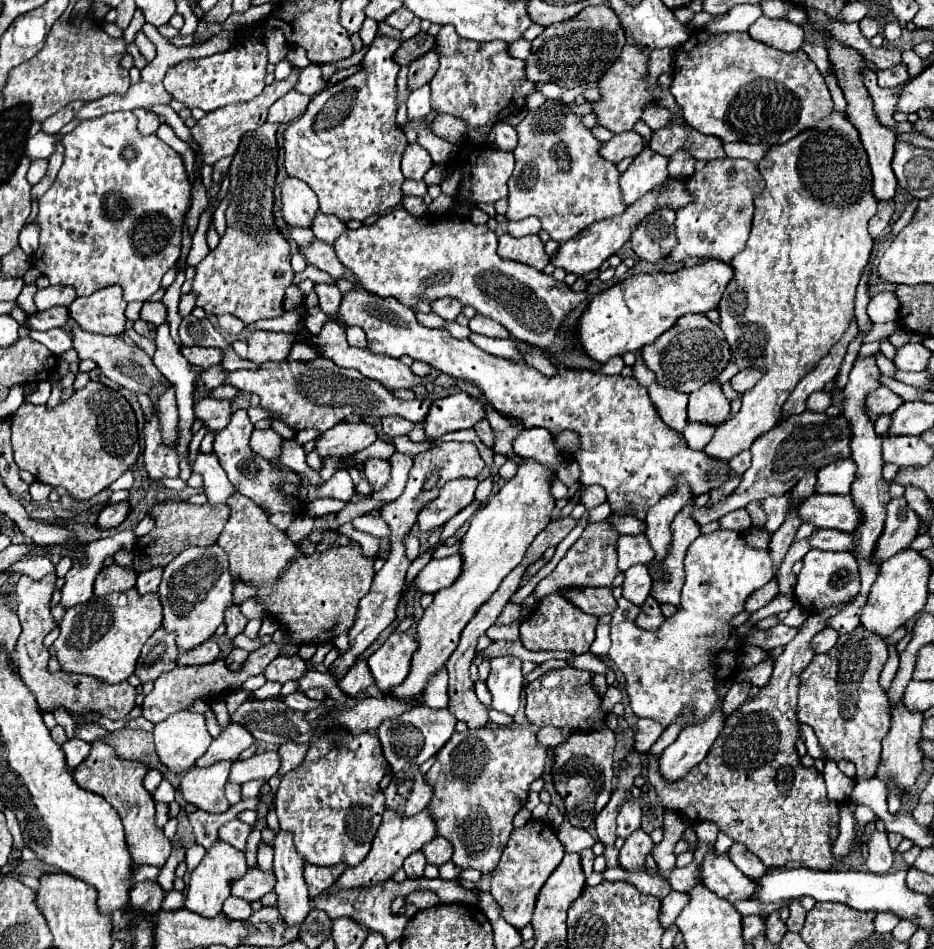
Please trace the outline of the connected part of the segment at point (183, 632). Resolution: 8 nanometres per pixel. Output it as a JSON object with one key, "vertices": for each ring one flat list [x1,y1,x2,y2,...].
{"vertices":[[215,543,209,547,187,547,167,567,159,585,159,599,163,605,163,627,175,631,177,647,189,651,207,641,223,623,225,609,233,603,231,575,225,551]]}

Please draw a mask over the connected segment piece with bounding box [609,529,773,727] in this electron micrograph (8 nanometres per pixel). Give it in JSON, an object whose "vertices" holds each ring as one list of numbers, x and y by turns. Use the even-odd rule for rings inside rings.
{"vertices":[[721,529,709,535,699,535,689,545,685,555,685,585,681,591,679,611,671,619,667,619,665,627,661,625,659,631,645,631,633,621,623,621,611,627,609,659,625,675,625,693,629,695,633,713,637,717,653,717,665,727,669,727,679,715,679,711,687,705,693,705,693,719,687,725,707,717,719,701,719,697,715,695,715,687,727,681,737,669,739,639,729,621,733,615,743,611,747,597,767,585,771,579,773,565,769,551,751,549,741,537,741,533]]}

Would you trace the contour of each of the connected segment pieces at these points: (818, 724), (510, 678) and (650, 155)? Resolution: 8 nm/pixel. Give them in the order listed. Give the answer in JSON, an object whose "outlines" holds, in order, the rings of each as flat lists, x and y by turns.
{"outlines":[[[859,625,855,631,839,635,837,645,823,655,815,655,803,675,799,675,797,719,813,727,829,759,853,761,857,779,875,777,881,741,889,731,889,697,879,683,885,663,887,645,883,637]],[[493,657,489,659,489,665,491,665,491,675,487,679,487,687,493,697,491,707,501,713,515,715,521,703,521,689,523,689,521,659]],[[651,147,643,149,633,159,629,169,621,175,621,181,619,181,625,205,635,203,647,191,667,181,669,179,667,165,669,165,669,157,655,153]]]}

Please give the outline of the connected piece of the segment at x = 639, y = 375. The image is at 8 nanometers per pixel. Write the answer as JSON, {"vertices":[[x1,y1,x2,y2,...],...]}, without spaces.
{"vertices":[[639,357,637,363,635,363,635,371,633,371,633,377,639,381,639,385,643,387,649,387,651,383,655,383,655,373,651,369,647,369,647,365,643,363,643,359]]}

